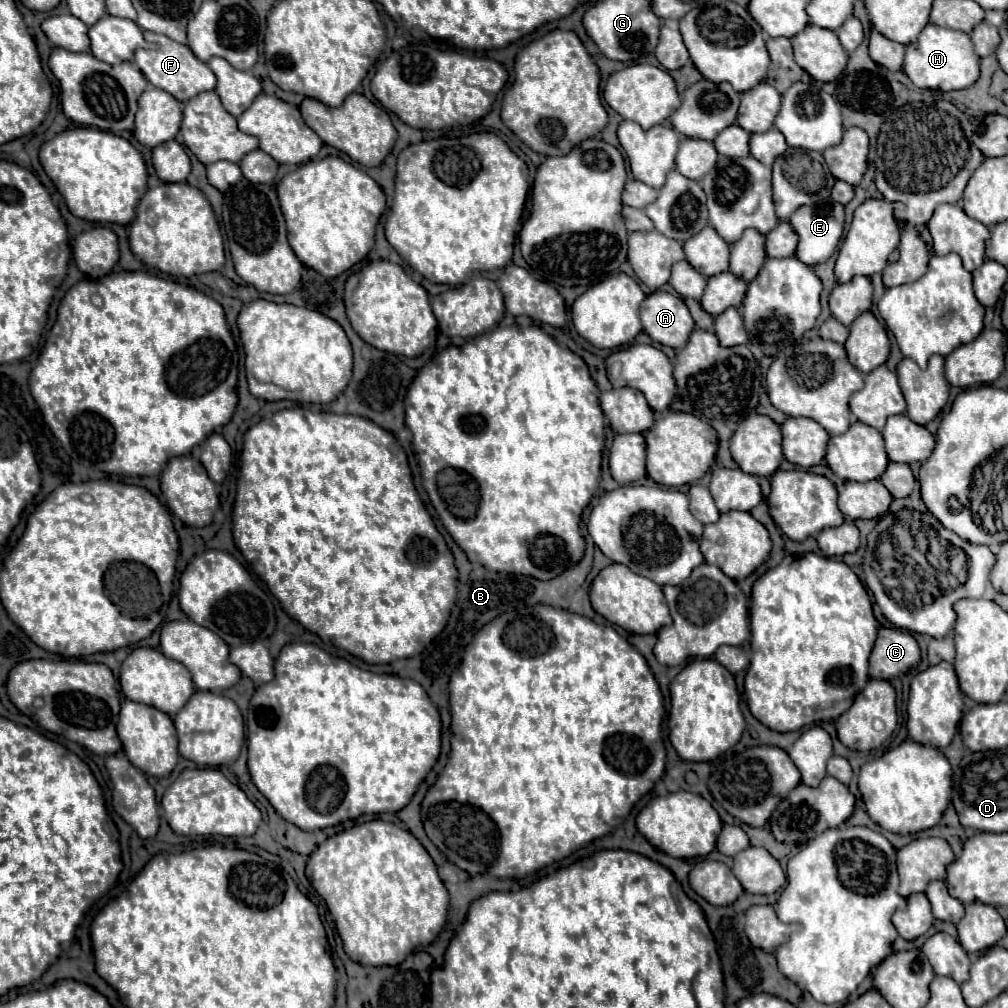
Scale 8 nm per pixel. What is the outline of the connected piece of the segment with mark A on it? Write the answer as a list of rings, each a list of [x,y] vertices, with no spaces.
[[[655,291],[645,297],[639,309],[643,331],[657,343],[683,349],[693,331],[693,317],[681,297]]]

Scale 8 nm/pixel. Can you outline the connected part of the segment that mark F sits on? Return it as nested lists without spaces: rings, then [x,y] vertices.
[[[143,31],[143,37],[145,37],[145,41],[151,47],[135,51],[135,59],[133,61],[135,61],[135,65],[141,69],[141,73],[147,77],[147,81],[153,87],[171,93],[181,103],[187,103],[197,93],[215,89],[215,75],[213,75],[213,71],[207,67],[207,63],[197,59],[187,45],[177,43],[177,41],[169,39],[169,37],[153,33],[153,31]]]

